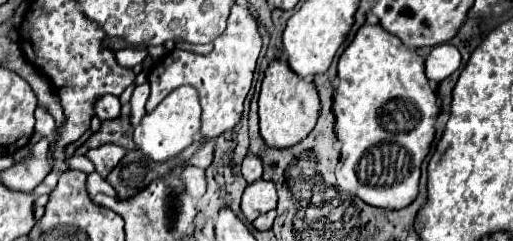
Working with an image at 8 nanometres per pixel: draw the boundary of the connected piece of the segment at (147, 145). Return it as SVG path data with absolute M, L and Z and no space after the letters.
M180 86L172 90L152 112L144 114L142 122L134 130L134 142L154 162L166 162L178 156L186 146L190 146L198 130L200 130L200 100L196 88Z

